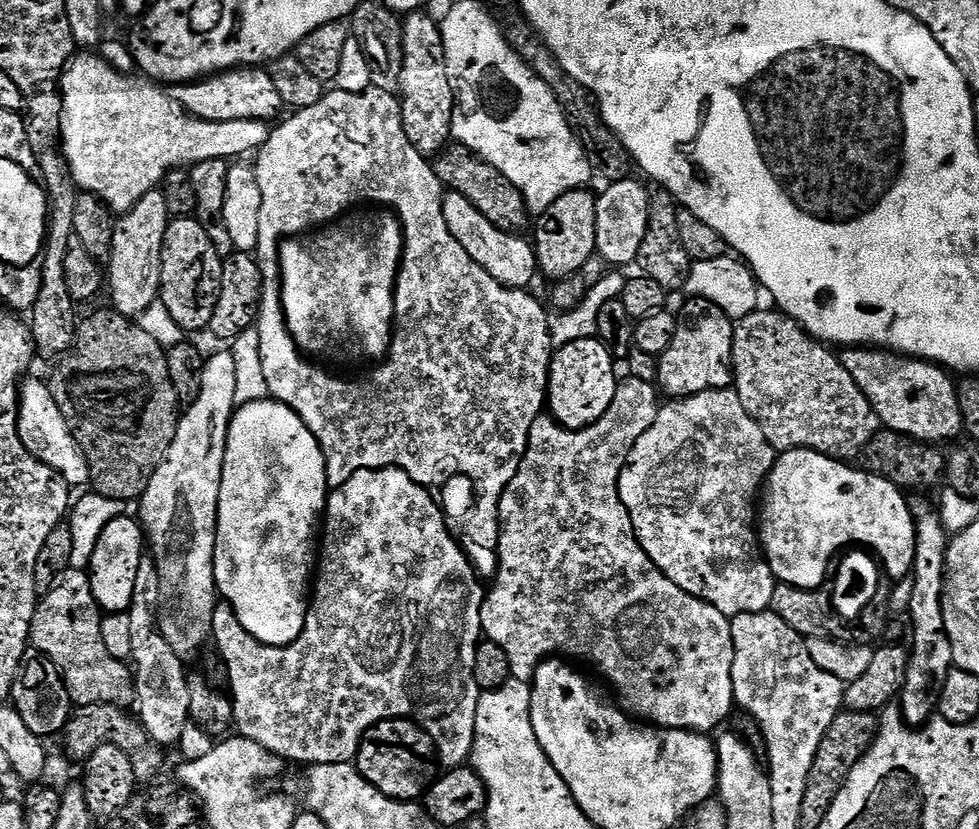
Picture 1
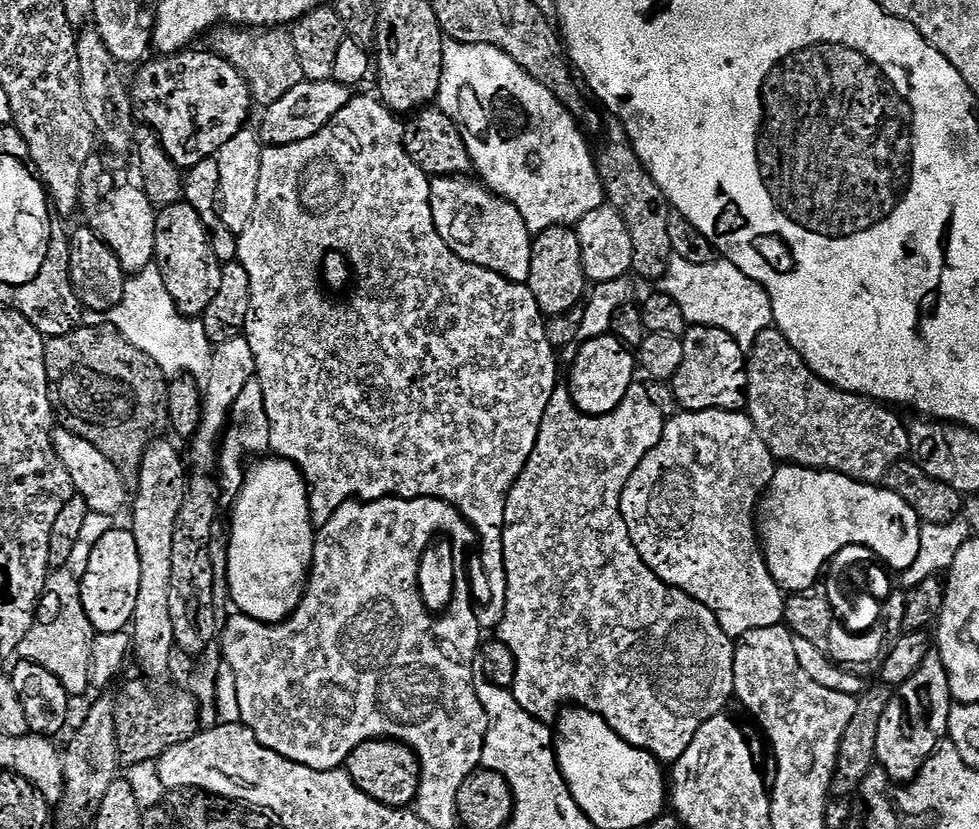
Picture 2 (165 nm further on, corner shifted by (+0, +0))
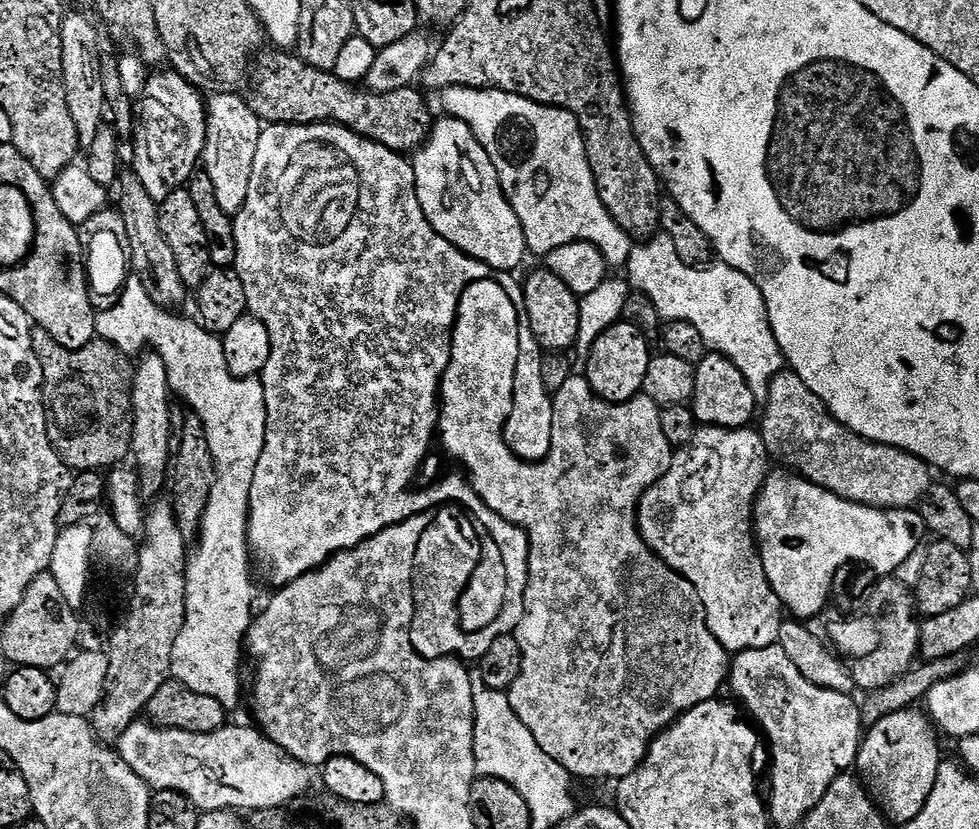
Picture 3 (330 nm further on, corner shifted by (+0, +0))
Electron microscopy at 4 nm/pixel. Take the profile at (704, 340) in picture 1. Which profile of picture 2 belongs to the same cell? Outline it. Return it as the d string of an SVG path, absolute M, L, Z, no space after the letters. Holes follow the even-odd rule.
M691 325L683 337L684 353L682 366L678 366L678 374L670 382L676 403L683 411L701 412L721 408L727 412L739 412L748 402L748 361L745 349L738 346L738 342L726 330L718 330L714 326Z

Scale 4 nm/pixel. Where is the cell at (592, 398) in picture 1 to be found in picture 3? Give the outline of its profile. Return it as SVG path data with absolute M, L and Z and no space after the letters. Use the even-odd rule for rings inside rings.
M617 322L609 326L594 342L586 361L586 379L593 392L602 400L612 404L624 404L641 395L646 382L646 366L650 366L654 355L650 341L632 324Z

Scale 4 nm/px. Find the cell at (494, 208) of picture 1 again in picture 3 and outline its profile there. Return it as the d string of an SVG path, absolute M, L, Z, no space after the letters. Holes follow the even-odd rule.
M284 50L261 51L252 66L252 92L247 95L247 102L255 116L266 124L317 124L336 123L358 133L365 140L386 146L392 152L412 154L428 138L434 123L434 115L424 101L425 93L419 87L413 86L402 90L386 92L358 91L355 85L339 80L336 74L320 71L316 67L305 65L300 57Z

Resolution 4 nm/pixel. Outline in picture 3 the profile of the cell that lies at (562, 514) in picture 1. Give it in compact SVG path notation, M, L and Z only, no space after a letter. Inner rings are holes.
M494 279L475 281L462 295L456 325L452 328L452 360L440 381L439 399L442 403L438 440L439 443L444 443L446 451L452 452L454 459L461 460L468 467L466 476L470 481L471 491L476 491L475 499L528 535L528 581L524 595L524 613L514 633L522 650L522 670L518 678L514 678L514 686L510 686L507 691L514 714L518 714L522 726L526 726L526 730L534 734L538 746L542 746L542 750L546 750L546 754L550 754L550 758L554 758L554 762L558 762L558 766L562 766L574 778L580 779L581 776L584 780L619 782L644 763L652 741L683 712L721 695L720 687L723 684L725 687L730 676L730 653L724 649L722 642L718 642L718 638L714 638L704 613L702 598L698 598L698 590L694 590L694 586L686 582L686 578L679 576L669 564L664 563L640 537L640 500L646 490L650 490L663 478L674 455L673 446L666 442L666 433L662 430L659 404L643 394L624 404L612 404L609 400L600 399L583 375L573 374L563 383L560 392L555 393L552 401L552 445L546 458L529 462L521 460L510 450L504 440L504 424L510 418L512 401L496 396L496 340L504 336L500 327L504 324L504 312L506 313L510 306L509 295L505 295L505 291Z

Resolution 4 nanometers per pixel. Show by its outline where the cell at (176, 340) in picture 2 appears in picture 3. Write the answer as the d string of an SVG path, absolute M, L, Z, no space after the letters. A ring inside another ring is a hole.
M129 275L114 307L101 309L96 315L96 335L107 340L120 352L136 356L145 351L148 345L163 360L166 366L169 389L176 392L189 404L191 411L202 422L206 430L206 442L210 442L210 454L214 454L216 481L214 490L210 490L210 502L204 511L200 523L200 557L189 559L186 574L186 614L178 642L174 642L171 679L198 694L207 694L210 698L222 702L222 706L235 710L240 704L240 647L246 644L248 628L253 622L252 612L252 576L248 573L250 549L248 546L248 507L250 506L250 486L254 482L254 466L262 454L266 438L266 398L264 397L263 379L230 374L226 366L223 339L215 332L208 332L203 324L195 319L178 315L178 312L161 307L143 284L138 275Z

